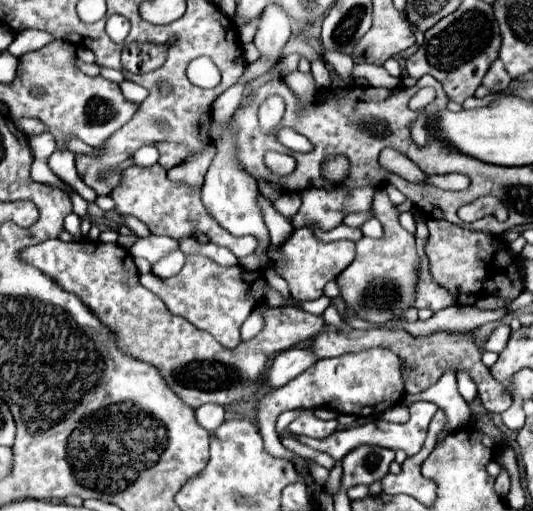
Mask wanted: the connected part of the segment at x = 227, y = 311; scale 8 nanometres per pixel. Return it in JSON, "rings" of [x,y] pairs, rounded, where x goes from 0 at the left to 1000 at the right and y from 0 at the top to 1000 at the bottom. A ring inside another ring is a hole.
{"rings":[[[351,501],[347,524],[325,544],[306,548],[280,532],[265,536],[261,548],[272,564],[291,564],[291,575],[310,591],[319,611],[349,622],[377,646],[396,650],[403,665],[426,681],[441,681],[452,669],[448,642],[482,599],[482,587],[493,587],[493,568],[501,556],[493,528],[467,532],[452,521],[418,524],[381,501]]]}

